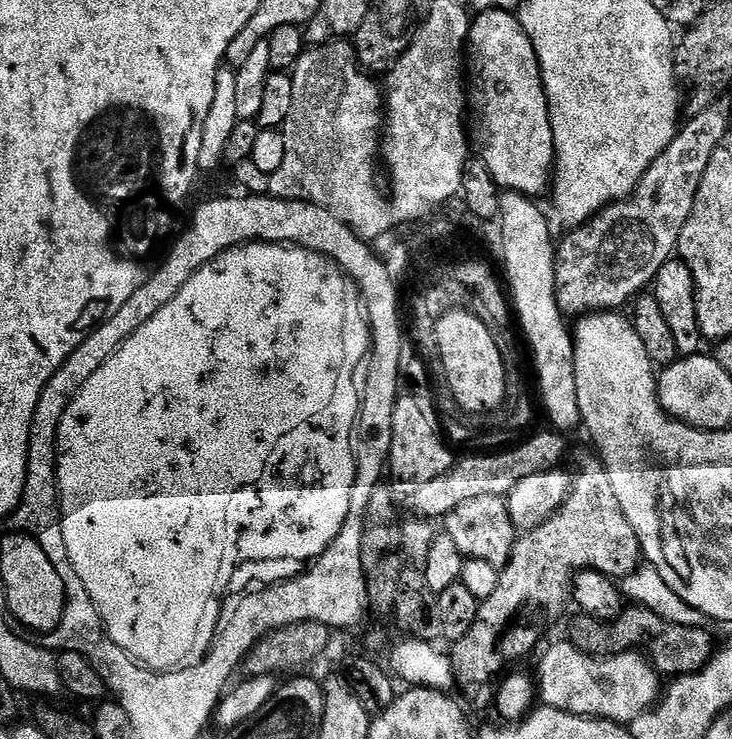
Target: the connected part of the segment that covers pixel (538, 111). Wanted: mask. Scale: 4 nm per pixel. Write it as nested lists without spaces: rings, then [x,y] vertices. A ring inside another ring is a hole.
[[[492,9],[476,17],[468,29],[466,45],[471,147],[500,190],[540,198],[552,182],[555,148],[536,51],[511,11]]]

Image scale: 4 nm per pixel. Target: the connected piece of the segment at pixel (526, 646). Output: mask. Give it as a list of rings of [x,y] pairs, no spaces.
[[[595,455],[580,464],[580,473],[570,480],[568,496],[549,520],[519,537],[512,557],[497,578],[490,597],[480,601],[474,624],[462,639],[451,645],[450,659],[459,695],[476,708],[493,707],[502,677],[515,660],[536,648],[540,635],[570,604],[570,589],[576,573],[583,569],[611,578],[623,578],[642,564],[640,539],[622,514],[608,472]]]

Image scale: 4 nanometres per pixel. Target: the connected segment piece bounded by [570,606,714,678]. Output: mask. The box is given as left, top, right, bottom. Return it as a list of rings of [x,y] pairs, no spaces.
[[[628,606],[615,620],[601,622],[583,614],[572,624],[570,643],[588,656],[607,658],[623,652],[639,650],[650,657],[650,663],[661,677],[677,678],[702,671],[714,655],[712,636],[707,627],[678,626],[658,618],[656,614],[639,606]]]

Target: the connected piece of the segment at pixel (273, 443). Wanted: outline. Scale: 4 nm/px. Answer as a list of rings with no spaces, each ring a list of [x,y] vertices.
[[[249,242],[237,244],[234,248],[228,248],[225,252],[214,257],[206,266],[202,266],[178,290],[178,294],[146,326],[142,326],[125,344],[115,352],[94,374],[90,374],[90,382],[78,390],[78,394],[70,402],[66,414],[62,414],[62,422],[58,426],[58,438],[56,439],[56,488],[60,491],[60,525],[66,542],[66,554],[74,566],[74,574],[82,578],[82,586],[86,586],[86,594],[90,594],[90,602],[98,610],[100,620],[108,631],[109,638],[117,644],[129,658],[136,663],[151,668],[153,672],[177,672],[198,666],[208,657],[212,649],[212,640],[216,636],[216,627],[220,617],[221,607],[226,599],[228,587],[236,576],[236,571],[243,564],[264,564],[267,560],[305,560],[311,562],[324,553],[338,538],[346,518],[350,514],[350,494],[354,490],[354,478],[356,477],[356,459],[352,453],[352,438],[356,427],[356,418],[360,415],[360,393],[358,387],[358,372],[356,367],[365,363],[372,346],[372,332],[368,327],[366,309],[360,298],[360,290],[348,279],[347,275],[326,256],[319,256],[305,248],[298,248],[290,244],[265,244],[263,242]]]

